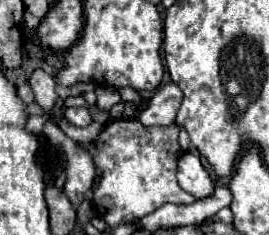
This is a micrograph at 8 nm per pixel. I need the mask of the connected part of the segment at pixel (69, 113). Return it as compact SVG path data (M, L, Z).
M69 106L69 108L63 110L63 116L73 126L89 126L91 124L91 116L89 116L87 108L73 108L73 106Z

